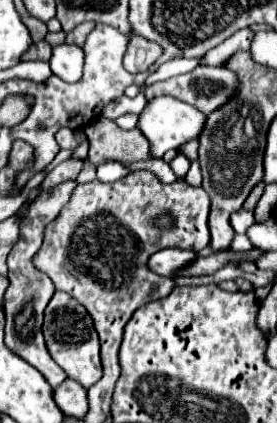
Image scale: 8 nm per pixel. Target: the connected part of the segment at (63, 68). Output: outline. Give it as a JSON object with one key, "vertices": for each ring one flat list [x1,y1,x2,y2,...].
{"vertices":[[61,44,53,48,53,56,49,60,53,74,63,78,65,82,77,82,83,72,83,48,77,44]]}

